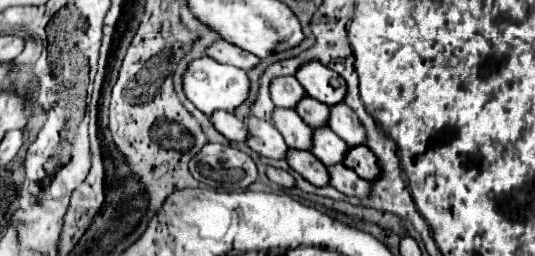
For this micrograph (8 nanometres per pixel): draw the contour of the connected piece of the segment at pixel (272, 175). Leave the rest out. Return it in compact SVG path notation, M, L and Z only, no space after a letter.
M266 166L266 176L272 184L278 184L282 188L292 188L294 186L294 178L282 170L282 168L274 168L274 166Z

